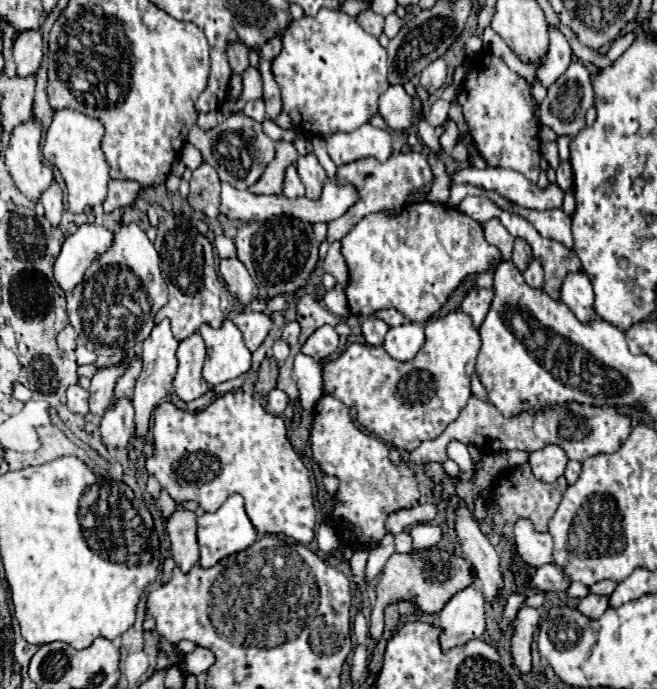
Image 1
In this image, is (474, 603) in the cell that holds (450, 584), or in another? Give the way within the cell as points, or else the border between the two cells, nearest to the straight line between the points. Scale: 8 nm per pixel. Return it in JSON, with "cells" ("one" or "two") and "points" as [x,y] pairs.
{"cells":"two","points":[[438,614],[458,591],[462,591],[462,589],[466,589],[466,587],[476,583]]}

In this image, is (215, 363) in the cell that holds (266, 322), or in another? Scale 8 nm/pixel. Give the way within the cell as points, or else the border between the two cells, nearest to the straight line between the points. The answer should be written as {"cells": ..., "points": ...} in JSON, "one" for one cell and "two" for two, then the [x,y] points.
{"cells":"two","points":[[230,317],[232,323],[242,332],[246,347],[252,352]]}

